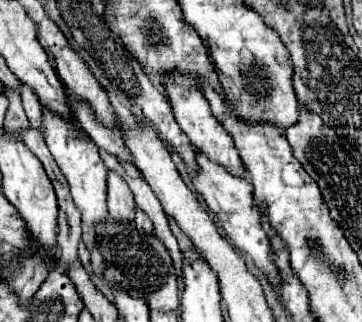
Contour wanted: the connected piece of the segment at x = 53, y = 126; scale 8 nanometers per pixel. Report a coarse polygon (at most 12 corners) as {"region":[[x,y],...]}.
{"region":[[41,106],[47,148],[83,214],[83,242],[103,278],[93,224],[107,216],[103,164],[93,138]]}

